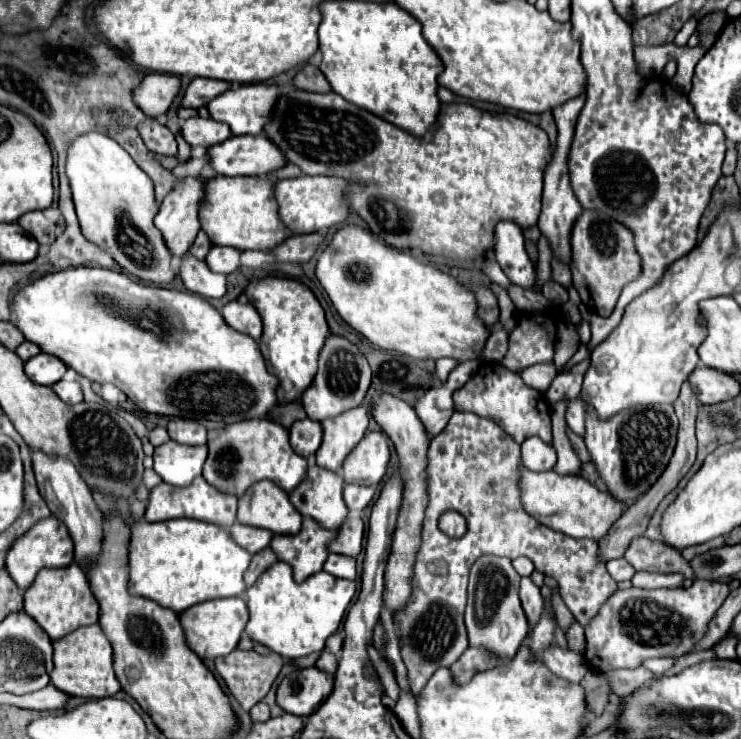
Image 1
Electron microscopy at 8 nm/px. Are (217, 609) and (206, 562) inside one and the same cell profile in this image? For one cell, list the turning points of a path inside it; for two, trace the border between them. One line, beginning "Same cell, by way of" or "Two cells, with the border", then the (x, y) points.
Two cells, with the border (179, 613), (207, 600), (244, 595)

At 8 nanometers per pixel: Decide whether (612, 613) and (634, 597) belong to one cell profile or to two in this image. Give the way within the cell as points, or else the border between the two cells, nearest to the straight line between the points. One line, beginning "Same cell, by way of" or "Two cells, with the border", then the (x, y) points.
Same cell, by way of (621, 599)

